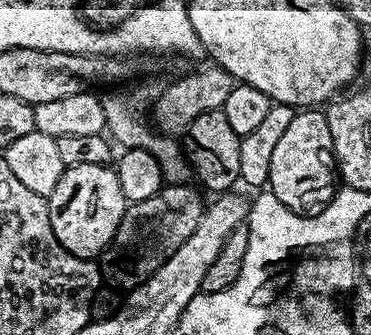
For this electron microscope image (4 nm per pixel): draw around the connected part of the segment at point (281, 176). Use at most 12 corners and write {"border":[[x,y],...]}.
{"border":[[297,111],[267,187],[316,216],[338,188],[327,115]]}

